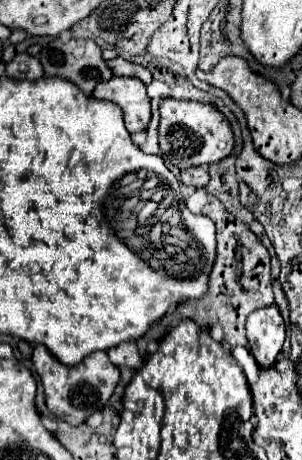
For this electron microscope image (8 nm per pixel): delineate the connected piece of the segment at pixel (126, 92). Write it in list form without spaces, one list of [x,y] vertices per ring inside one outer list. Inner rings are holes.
[[[111,78],[109,82],[97,84],[93,98],[117,104],[125,116],[125,128],[135,134],[147,128],[151,120],[149,98],[145,94],[145,84],[137,78]]]

